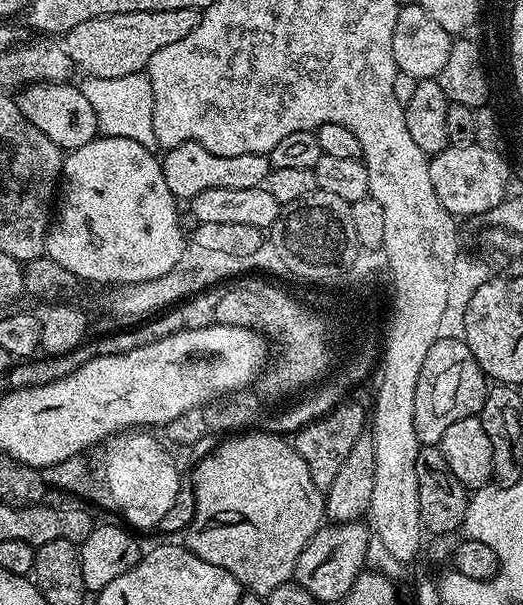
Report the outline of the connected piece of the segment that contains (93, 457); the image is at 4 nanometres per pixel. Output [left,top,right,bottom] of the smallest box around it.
[85,429,179,530]

